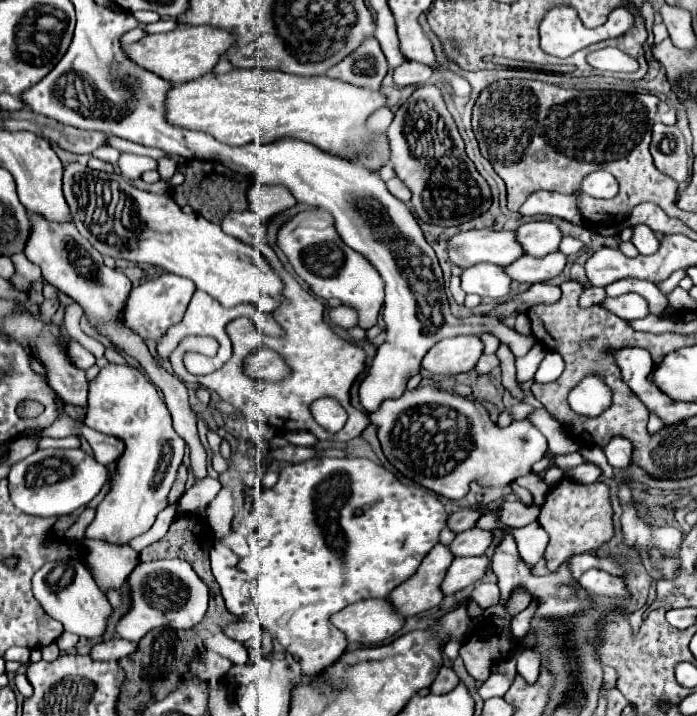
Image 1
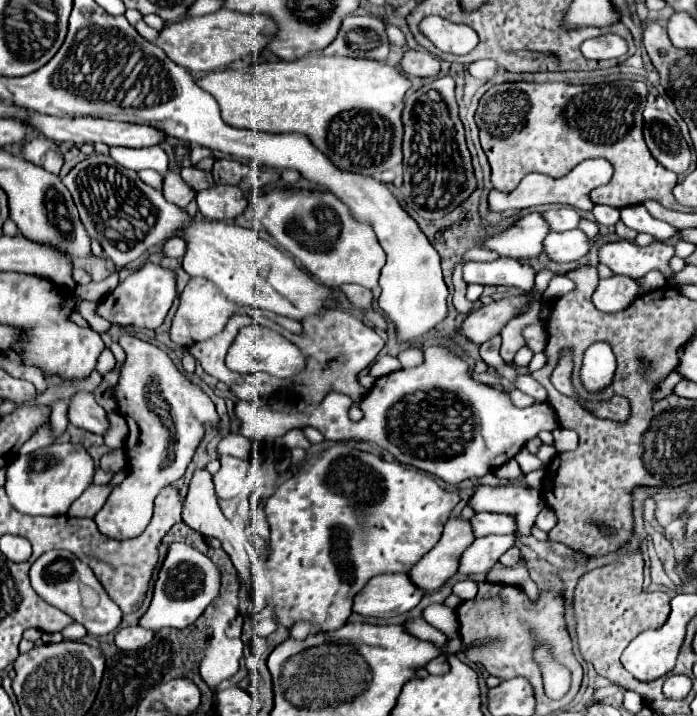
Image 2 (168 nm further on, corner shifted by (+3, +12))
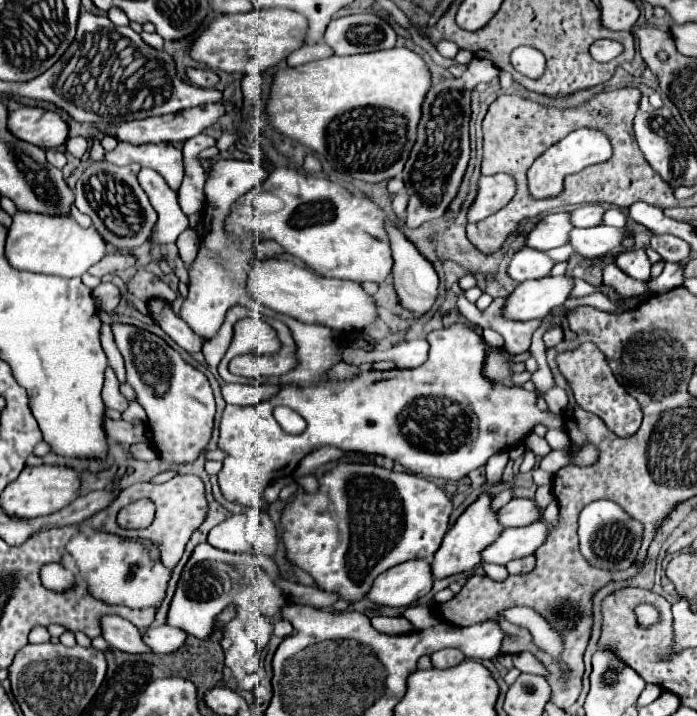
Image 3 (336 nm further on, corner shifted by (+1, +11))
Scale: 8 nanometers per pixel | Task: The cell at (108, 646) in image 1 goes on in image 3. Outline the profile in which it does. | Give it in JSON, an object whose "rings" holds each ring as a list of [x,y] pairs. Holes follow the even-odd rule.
{"rings":[[[162,625],[162,627],[150,627],[144,633],[144,641],[152,647],[154,653],[172,653],[176,649],[180,649],[186,641],[186,633],[182,633],[182,629],[178,627],[170,627],[170,625]]]}

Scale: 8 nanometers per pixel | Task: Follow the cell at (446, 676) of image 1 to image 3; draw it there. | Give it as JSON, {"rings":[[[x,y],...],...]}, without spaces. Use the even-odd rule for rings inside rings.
{"rings":[[[440,649],[430,659],[432,659],[434,667],[448,669],[448,667],[454,667],[454,665],[462,663],[466,657],[464,657],[464,653],[460,649]]]}

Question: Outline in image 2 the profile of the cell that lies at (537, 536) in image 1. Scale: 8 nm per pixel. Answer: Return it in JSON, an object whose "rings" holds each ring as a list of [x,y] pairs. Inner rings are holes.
{"rings":[[[544,508],[540,512],[540,516],[536,518],[536,526],[540,530],[544,530],[544,532],[550,532],[554,528],[554,524],[556,524],[556,516],[554,516],[554,512],[550,508]]]}

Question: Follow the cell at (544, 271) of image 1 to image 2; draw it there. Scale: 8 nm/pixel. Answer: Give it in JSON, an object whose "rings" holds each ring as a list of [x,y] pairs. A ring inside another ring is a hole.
{"rings":[[[568,230],[568,232],[552,232],[542,242],[542,252],[554,260],[554,262],[572,262],[584,256],[590,248],[588,238],[580,230]]]}

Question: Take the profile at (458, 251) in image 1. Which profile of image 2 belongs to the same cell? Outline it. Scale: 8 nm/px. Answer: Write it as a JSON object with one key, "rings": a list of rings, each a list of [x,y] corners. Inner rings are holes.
{"rings":[[[526,214],[504,232],[480,240],[480,246],[500,256],[516,260],[534,258],[540,256],[542,252],[540,242],[544,240],[546,234],[548,234],[548,224],[544,224],[544,218],[540,214]]]}

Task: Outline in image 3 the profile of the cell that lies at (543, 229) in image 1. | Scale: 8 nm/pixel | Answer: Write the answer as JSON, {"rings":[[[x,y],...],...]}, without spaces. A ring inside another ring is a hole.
{"rings":[[[598,203],[582,205],[582,207],[572,211],[572,225],[576,225],[576,227],[598,227],[598,225],[602,225],[604,213],[606,213],[606,207],[598,205]]]}

